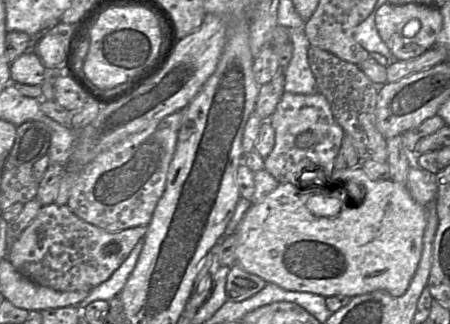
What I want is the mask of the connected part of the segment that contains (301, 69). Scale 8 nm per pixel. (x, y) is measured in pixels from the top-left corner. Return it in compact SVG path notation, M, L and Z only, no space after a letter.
M304 27L289 28L289 34L293 52L289 64L282 69L285 75L284 90L294 94L315 94L318 88L308 61L310 44Z

